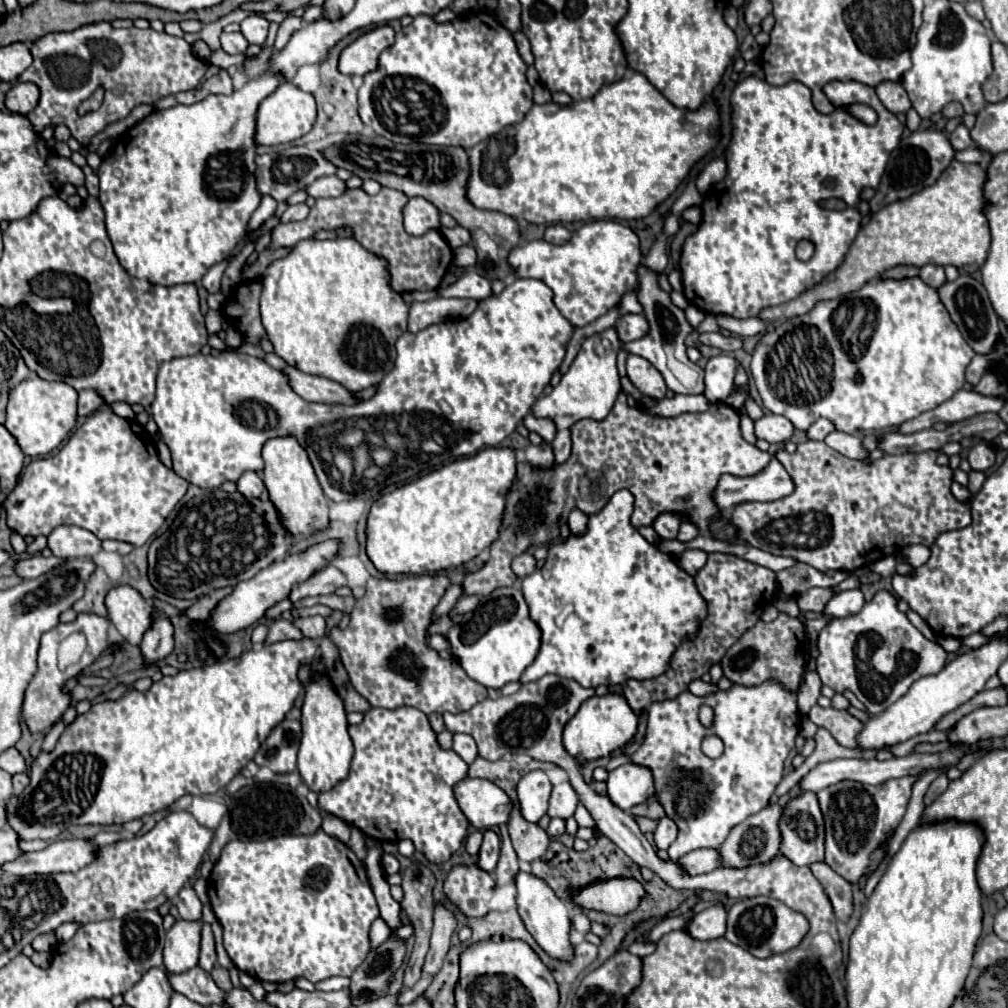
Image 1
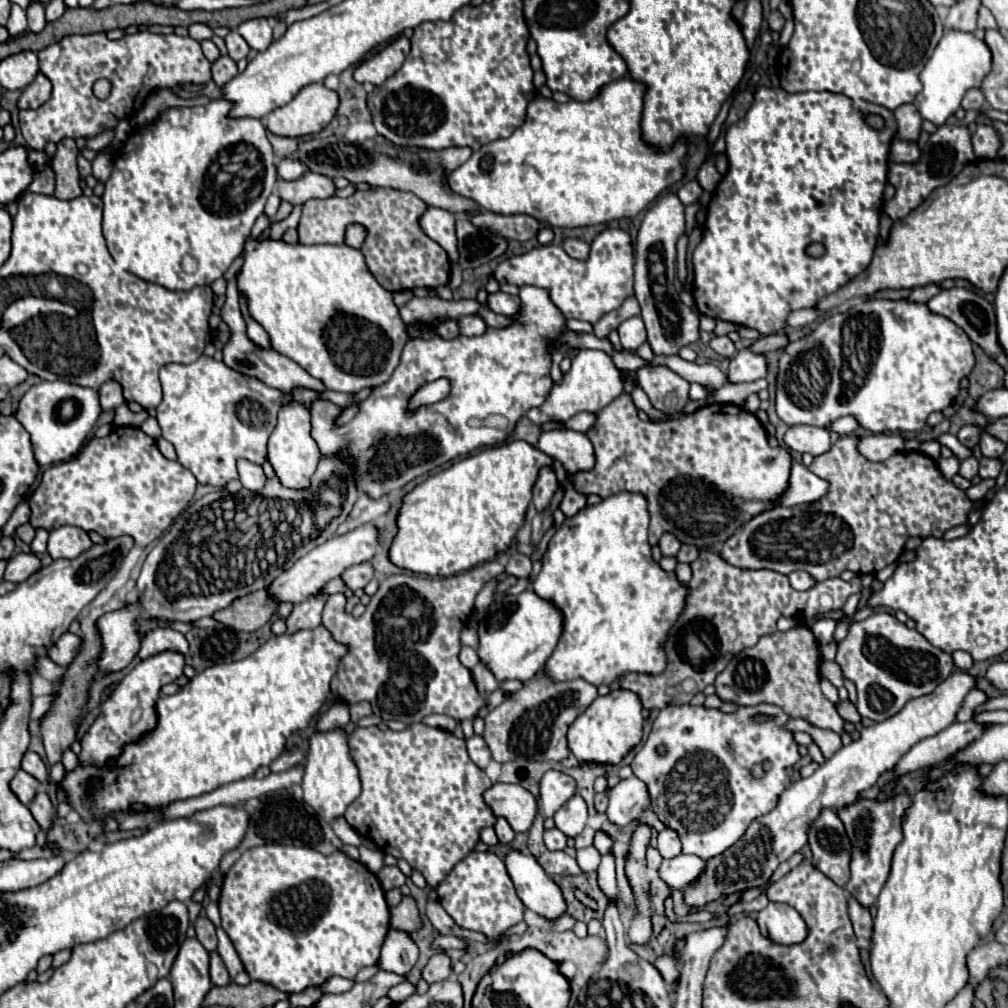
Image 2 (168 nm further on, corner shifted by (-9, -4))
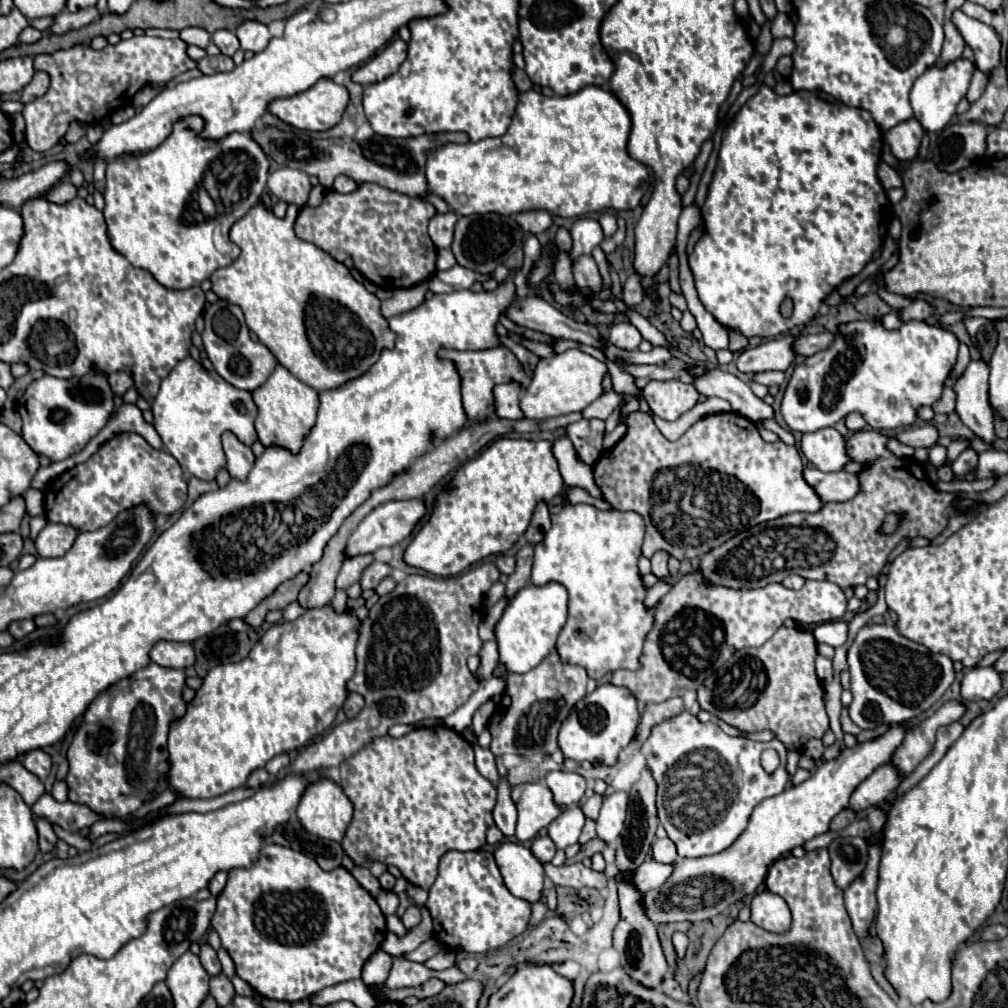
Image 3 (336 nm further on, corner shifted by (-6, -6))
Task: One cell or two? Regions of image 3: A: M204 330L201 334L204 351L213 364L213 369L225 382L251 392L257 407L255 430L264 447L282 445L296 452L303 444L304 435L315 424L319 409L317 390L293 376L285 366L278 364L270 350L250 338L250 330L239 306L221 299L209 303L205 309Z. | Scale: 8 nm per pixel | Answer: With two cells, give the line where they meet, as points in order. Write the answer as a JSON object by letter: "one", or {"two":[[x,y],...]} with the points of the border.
{"A":{"two":[[277,363],[266,378],[250,391]]}}

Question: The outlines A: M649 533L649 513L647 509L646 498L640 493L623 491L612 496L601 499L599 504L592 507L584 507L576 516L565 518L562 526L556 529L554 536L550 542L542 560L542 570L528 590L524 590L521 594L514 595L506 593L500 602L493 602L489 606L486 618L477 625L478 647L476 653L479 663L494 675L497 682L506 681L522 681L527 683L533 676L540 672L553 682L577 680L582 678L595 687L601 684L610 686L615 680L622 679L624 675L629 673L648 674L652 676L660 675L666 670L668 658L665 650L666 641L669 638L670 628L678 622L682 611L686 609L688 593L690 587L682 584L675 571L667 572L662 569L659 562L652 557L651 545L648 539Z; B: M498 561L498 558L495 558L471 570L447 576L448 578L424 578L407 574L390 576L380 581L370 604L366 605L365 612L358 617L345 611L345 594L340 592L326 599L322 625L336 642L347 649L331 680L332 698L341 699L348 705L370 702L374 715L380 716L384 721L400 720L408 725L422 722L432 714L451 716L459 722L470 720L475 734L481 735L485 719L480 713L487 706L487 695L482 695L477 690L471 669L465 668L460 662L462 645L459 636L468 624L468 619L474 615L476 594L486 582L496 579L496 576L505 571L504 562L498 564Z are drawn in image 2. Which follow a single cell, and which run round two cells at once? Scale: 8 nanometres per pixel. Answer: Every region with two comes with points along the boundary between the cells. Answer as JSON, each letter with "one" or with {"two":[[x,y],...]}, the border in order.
{"A":{"two":[[532,587],[538,595],[549,601],[562,617],[561,632],[541,672]]},"B":"one"}

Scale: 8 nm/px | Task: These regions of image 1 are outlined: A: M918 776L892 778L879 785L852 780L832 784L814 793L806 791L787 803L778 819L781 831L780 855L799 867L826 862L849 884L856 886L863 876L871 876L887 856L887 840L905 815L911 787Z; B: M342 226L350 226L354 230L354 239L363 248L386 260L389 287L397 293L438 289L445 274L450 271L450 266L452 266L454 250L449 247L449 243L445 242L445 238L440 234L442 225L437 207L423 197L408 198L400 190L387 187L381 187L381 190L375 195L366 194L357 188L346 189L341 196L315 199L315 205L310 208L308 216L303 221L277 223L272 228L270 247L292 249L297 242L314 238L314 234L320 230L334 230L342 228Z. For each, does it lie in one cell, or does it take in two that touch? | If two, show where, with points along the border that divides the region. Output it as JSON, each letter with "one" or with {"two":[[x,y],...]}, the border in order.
{"A":{"two":[[816,793],[825,830],[824,861]]},"B":{"two":[[409,198],[401,212],[404,229],[412,235],[420,235],[430,230],[439,231]]}}

